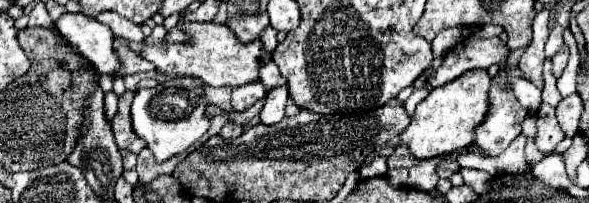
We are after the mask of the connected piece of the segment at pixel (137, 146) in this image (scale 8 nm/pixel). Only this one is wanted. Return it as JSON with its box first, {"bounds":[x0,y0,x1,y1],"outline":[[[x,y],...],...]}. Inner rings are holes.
{"bounds":[112,92,146,152],"outline":[[[124,92],[120,96],[120,104],[118,104],[118,112],[112,118],[112,132],[116,138],[116,144],[120,150],[130,150],[130,152],[140,152],[146,142],[140,140],[138,136],[134,136],[132,132],[132,124],[130,124],[130,104],[132,104],[134,92]]]}

